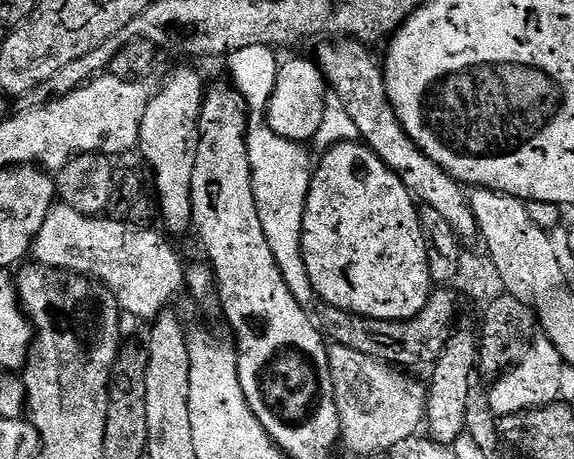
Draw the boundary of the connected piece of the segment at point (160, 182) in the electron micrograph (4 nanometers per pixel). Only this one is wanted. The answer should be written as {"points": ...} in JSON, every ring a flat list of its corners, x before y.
{"points":[[182,67,162,88,155,90,140,127,137,150,142,151,150,171,154,174,154,187,158,190,158,207,162,210,165,230,171,236,182,235,194,227,192,213,192,179,196,173,196,159,200,145,200,117,206,100,207,88,190,67]]}

